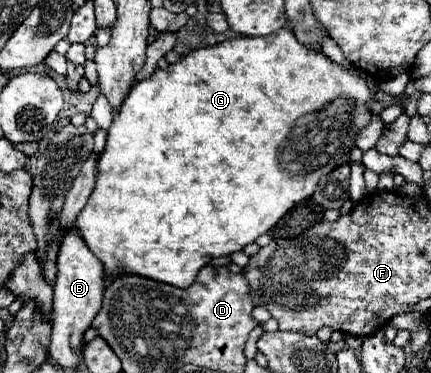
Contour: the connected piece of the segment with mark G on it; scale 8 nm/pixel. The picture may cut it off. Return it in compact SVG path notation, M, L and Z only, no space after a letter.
M281 28L273 36L239 36L233 40L225 40L215 46L205 46L191 50L189 54L181 56L175 64L167 68L155 70L149 78L133 84L129 96L125 98L121 110L117 112L109 134L105 150L99 158L99 174L95 190L81 214L77 216L77 230L91 248L91 252L103 262L107 280L113 280L117 274L139 274L145 278L161 280L173 286L189 286L195 282L197 272L209 264L211 258L229 256L243 246L255 242L257 236L269 232L295 204L303 202L315 192L315 186L321 176L329 174L331 170L349 164L351 150L357 146L359 132L371 122L371 102L375 102L375 92L369 86L371 78L359 76L357 72L329 60L323 52L303 46L291 28Z

